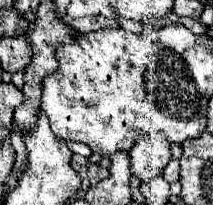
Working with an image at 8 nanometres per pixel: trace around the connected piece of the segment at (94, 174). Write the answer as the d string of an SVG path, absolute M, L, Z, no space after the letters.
M98 164L88 168L88 180L90 180L90 186L98 184L100 180L104 180L104 178L108 178L108 176L110 176L110 172L108 172L108 170L104 170L104 168L100 168Z

